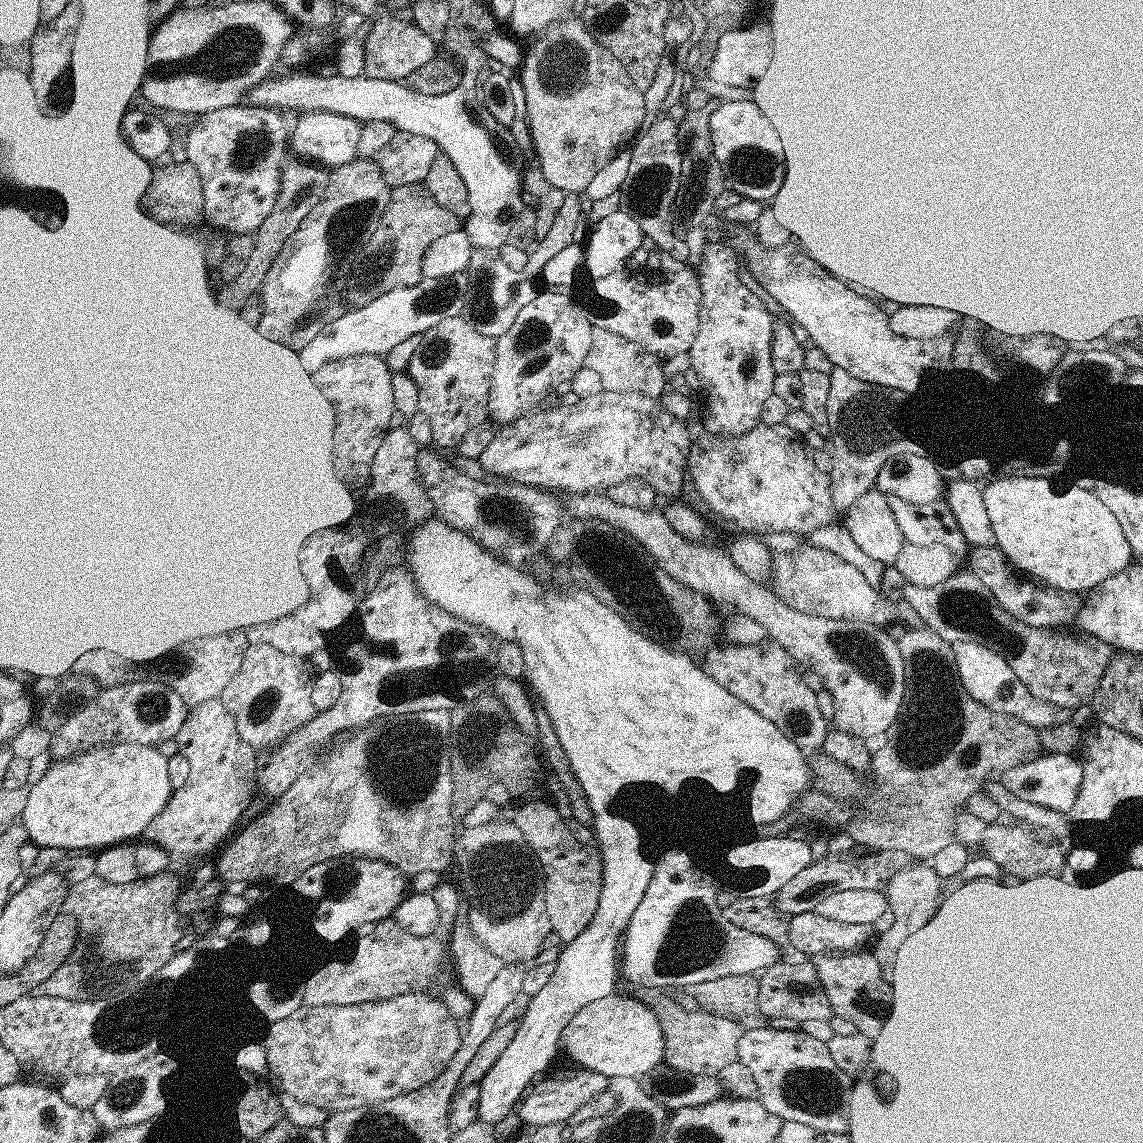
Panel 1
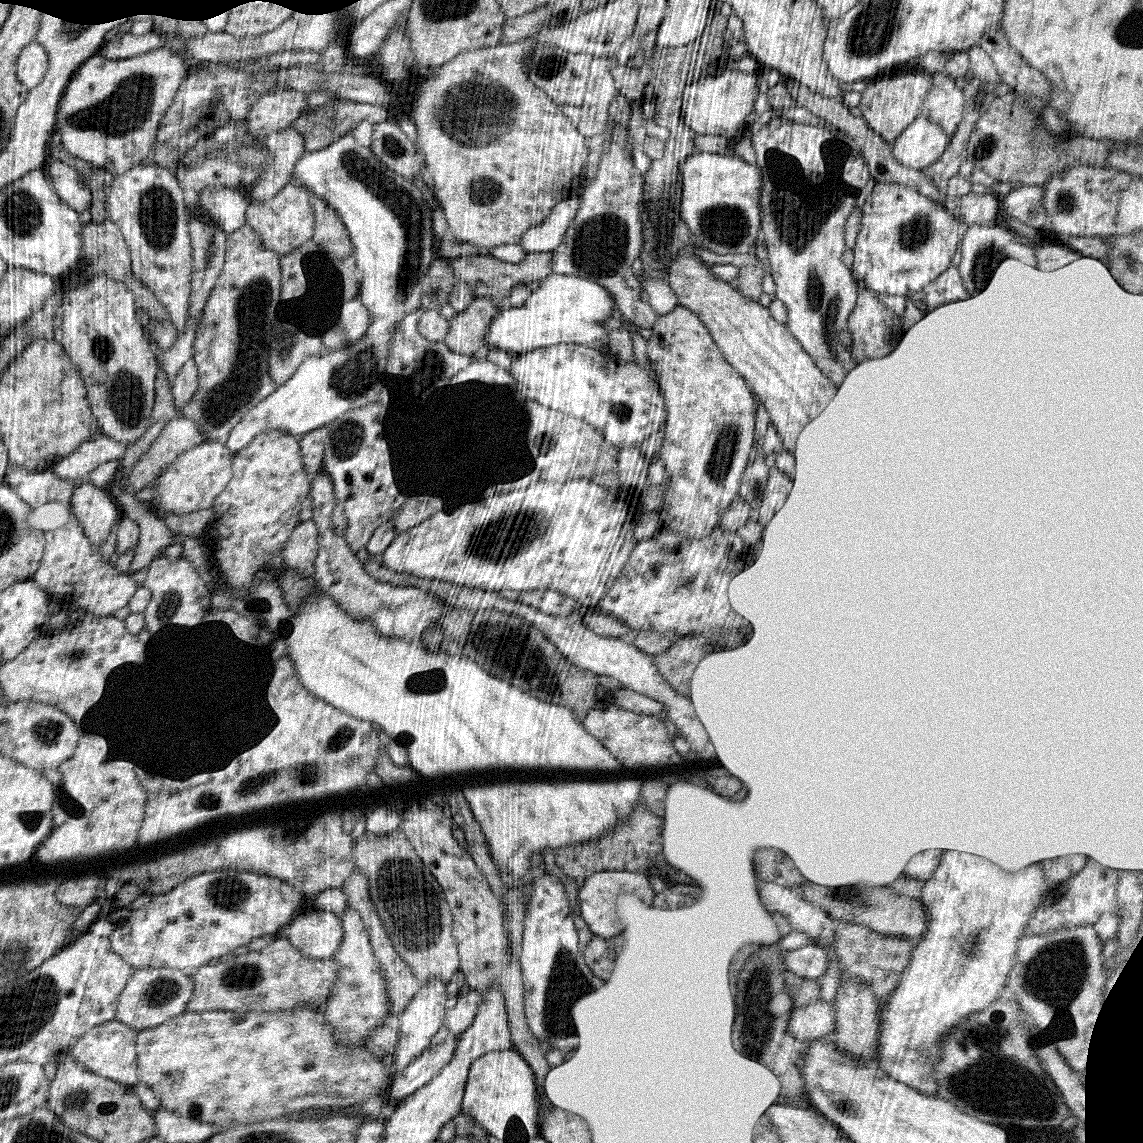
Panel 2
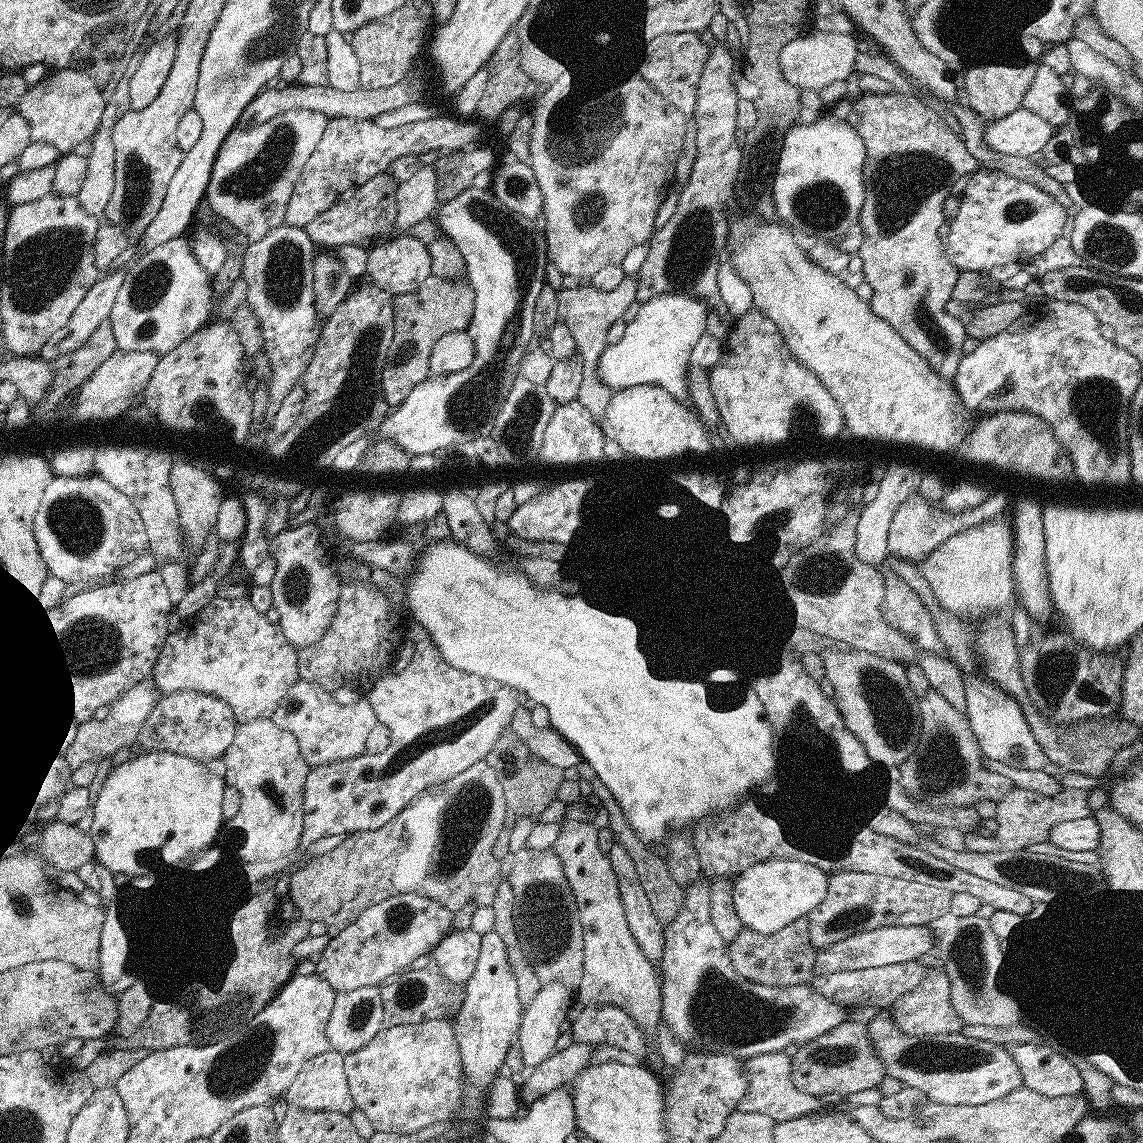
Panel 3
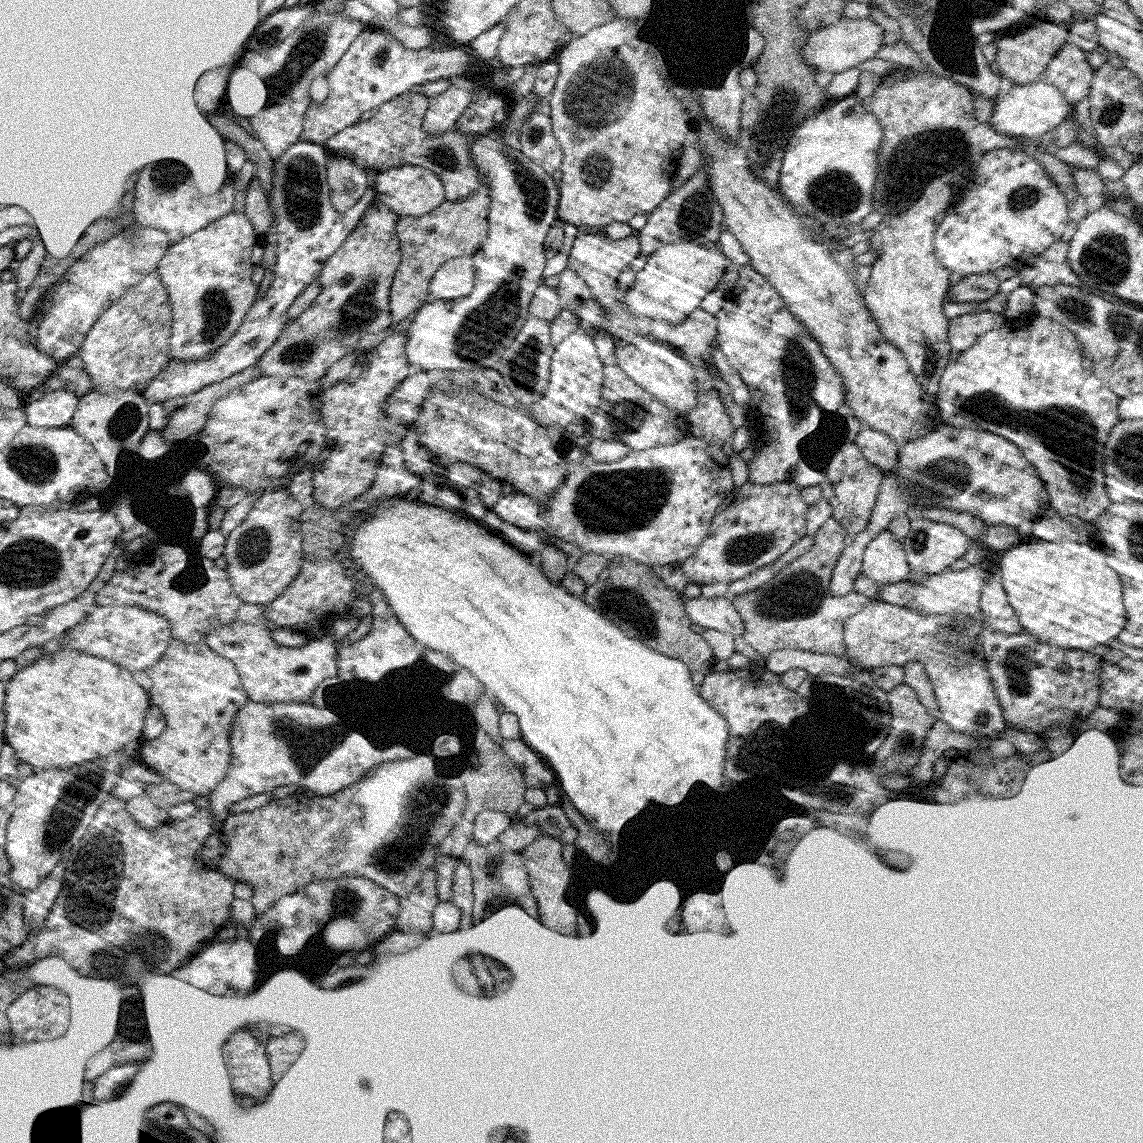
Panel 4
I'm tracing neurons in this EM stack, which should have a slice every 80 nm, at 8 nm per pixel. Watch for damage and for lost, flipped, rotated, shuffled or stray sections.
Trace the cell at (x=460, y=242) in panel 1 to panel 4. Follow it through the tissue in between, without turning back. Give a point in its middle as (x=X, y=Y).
(x=455, y=280)

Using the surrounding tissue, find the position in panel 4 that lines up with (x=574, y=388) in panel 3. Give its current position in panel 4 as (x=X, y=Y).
(x=579, y=321)

